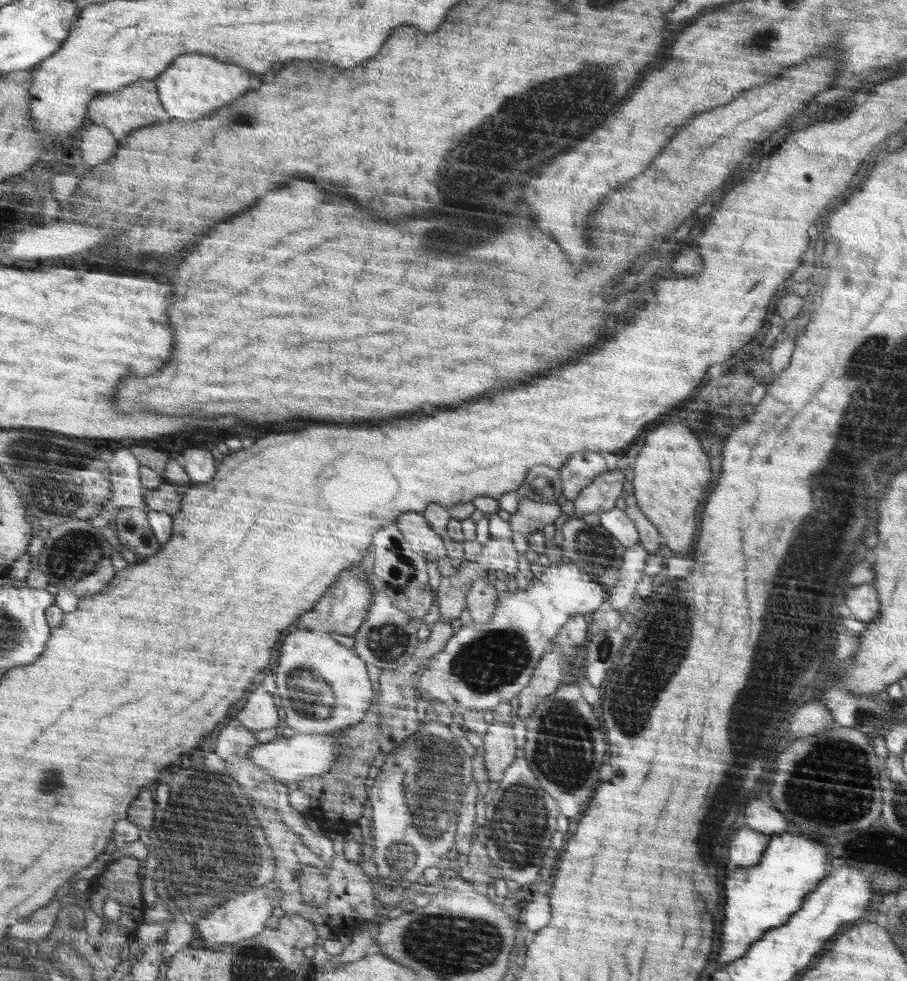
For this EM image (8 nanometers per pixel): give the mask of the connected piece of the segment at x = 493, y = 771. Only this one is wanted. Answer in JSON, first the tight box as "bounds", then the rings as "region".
{"bounds":[480,720,518,786],"region":[[[495,720],[488,725],[484,743],[480,753],[488,771],[488,779],[492,786],[499,784],[505,771],[512,765],[516,758],[518,746],[514,743],[515,721]]]}

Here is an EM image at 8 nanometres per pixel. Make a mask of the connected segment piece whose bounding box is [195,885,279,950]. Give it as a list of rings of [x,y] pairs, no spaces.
[[[266,885],[260,888],[248,890],[239,897],[228,901],[226,905],[211,913],[206,912],[196,919],[197,930],[200,934],[200,942],[204,949],[216,950],[225,944],[232,944],[246,940],[262,933],[266,929],[266,921],[273,914],[279,913],[276,903],[270,902],[266,898]]]

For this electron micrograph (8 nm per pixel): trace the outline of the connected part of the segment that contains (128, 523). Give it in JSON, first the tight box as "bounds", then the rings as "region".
{"bounds":[116,507,160,561],"region":[[[122,507],[116,515],[116,530],[121,544],[139,561],[147,559],[160,550],[158,542],[147,519],[148,511],[138,507]]]}

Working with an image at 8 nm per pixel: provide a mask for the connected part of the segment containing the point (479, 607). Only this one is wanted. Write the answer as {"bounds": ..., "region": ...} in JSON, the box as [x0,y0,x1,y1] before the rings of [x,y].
{"bounds":[466,576,497,624],"region":[[[486,576],[472,584],[467,592],[466,608],[474,623],[484,624],[491,620],[497,608],[497,593]]]}

